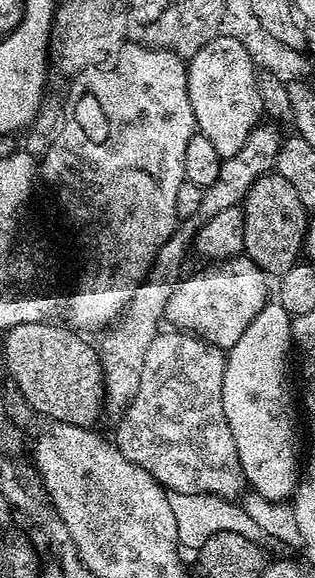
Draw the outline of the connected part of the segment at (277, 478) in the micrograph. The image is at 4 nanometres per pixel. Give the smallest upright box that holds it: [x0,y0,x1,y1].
[223,300,299,502]

